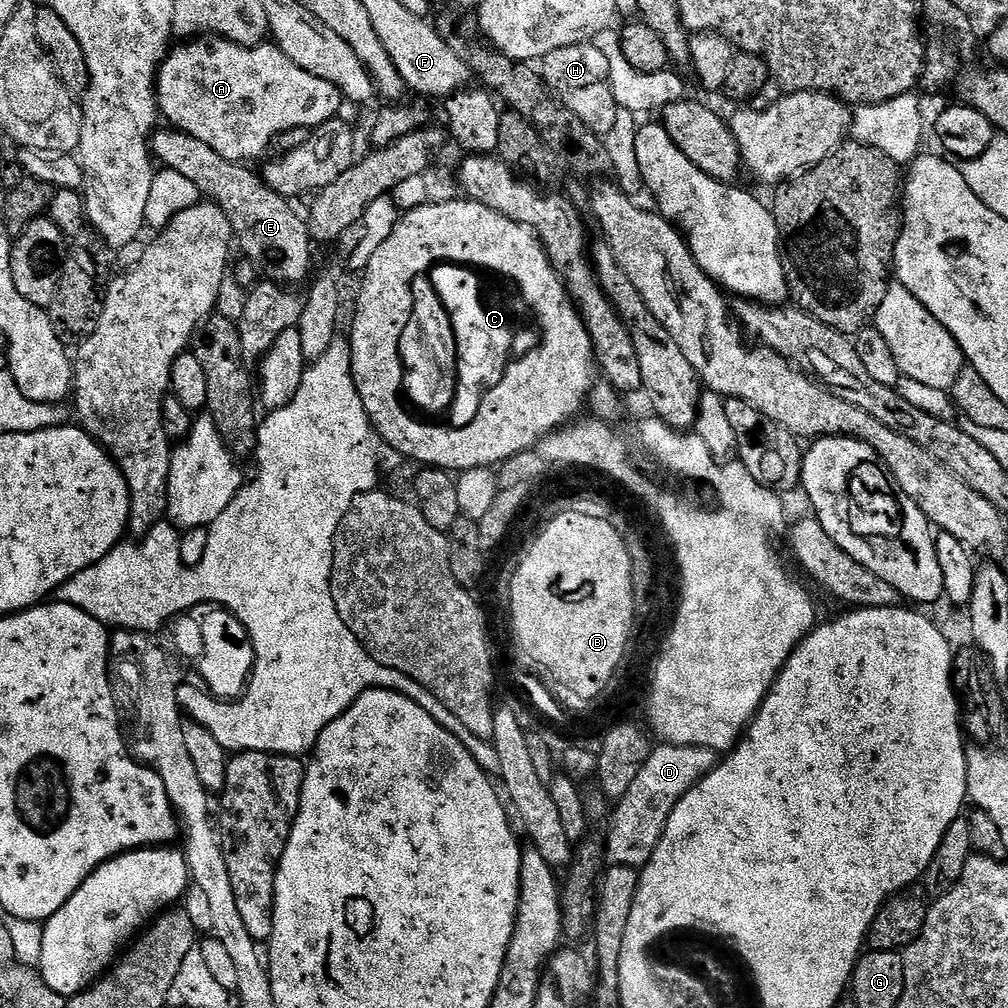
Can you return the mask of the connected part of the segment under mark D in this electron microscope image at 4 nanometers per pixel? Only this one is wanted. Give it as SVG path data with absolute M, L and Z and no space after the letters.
M661 743L653 747L646 762L638 770L638 778L630 782L630 790L615 803L616 813L606 833L606 855L612 864L640 870L647 864L662 834L666 822L678 802L700 779L716 769L717 753L702 746L678 746Z

